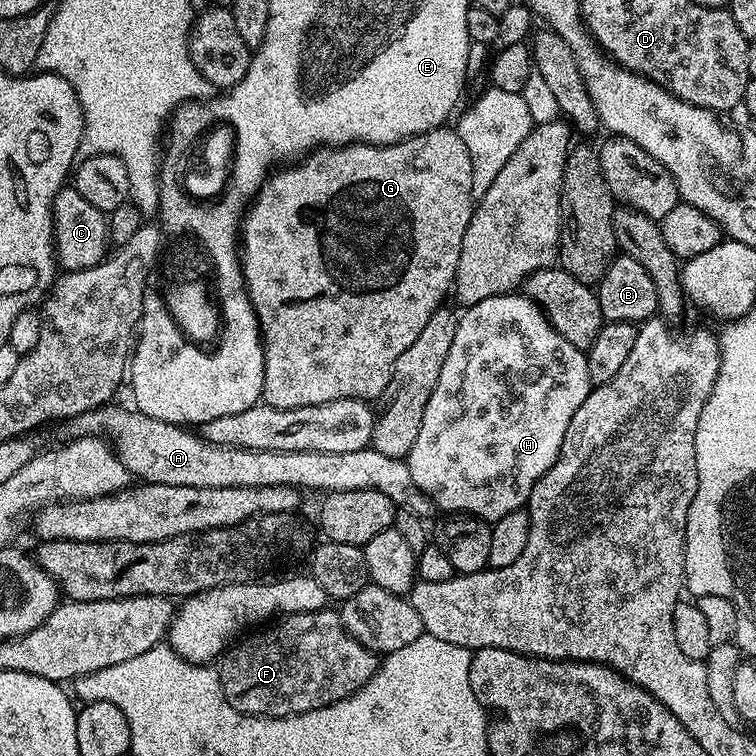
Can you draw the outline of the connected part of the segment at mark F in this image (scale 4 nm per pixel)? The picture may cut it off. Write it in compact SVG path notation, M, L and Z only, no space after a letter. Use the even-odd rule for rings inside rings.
M326 606L317 612L294 612L277 619L268 627L260 630L265 632L252 634L257 636L244 638L249 640L241 639L235 647L225 651L218 664L226 702L247 716L300 716L339 700L347 700L350 694L370 682L378 667L377 653L366 650L366 646L349 634L340 620L339 611L332 609L331 612L331 607Z

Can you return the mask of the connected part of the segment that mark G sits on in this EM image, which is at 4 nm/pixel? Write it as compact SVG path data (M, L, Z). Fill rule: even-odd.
M448 127L431 128L429 132L408 136L397 144L321 146L307 153L295 166L273 171L249 203L242 221L242 255L239 261L244 273L244 287L248 289L248 300L260 321L264 346L263 403L272 408L294 410L335 400L379 401L394 374L394 362L398 362L399 356L414 343L414 338L418 338L426 322L430 322L430 314L445 303L444 295L447 292L449 295L456 283L462 238L466 238L466 226L470 226L474 207L469 151L457 129Z

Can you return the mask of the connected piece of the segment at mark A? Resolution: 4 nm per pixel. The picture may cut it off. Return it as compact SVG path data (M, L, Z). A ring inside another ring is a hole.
M105 406L89 412L78 414L73 420L67 421L68 436L98 436L109 441L116 450L116 456L126 466L131 477L145 484L165 484L166 486L198 486L199 488L225 488L238 486L290 486L307 490L313 488L319 494L345 492L346 490L378 490L378 494L386 494L390 502L401 509L413 512L425 518L434 512L432 499L418 486L414 486L414 478L410 478L410 470L404 460L386 458L386 454L378 454L374 447L349 452L311 452L310 450L246 450L234 446L218 446L204 439L203 435L194 433L187 427L178 424L167 424L161 420L150 418L131 407L112 408Z

